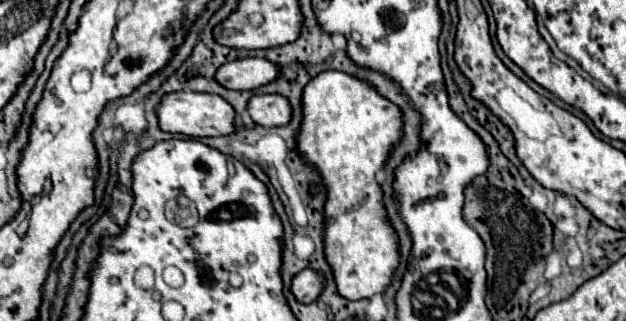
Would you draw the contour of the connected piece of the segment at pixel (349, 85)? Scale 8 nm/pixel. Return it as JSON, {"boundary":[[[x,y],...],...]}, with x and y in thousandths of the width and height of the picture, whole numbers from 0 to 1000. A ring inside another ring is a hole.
{"boundary":[[[522,218],[513,224],[494,268],[487,268],[487,318],[484,318],[484,386],[481,386],[481,480],[487,480],[490,505],[500,505],[516,548],[522,579],[522,629],[519,629],[519,798],[532,829],[532,860],[538,879],[538,903],[545,922],[558,935],[596,928],[618,903],[628,872],[628,854],[637,829],[637,735],[628,698],[618,685],[618,654],[612,636],[612,586],[599,561],[599,542],[615,517],[625,486],[631,449],[644,430],[644,368],[641,336],[609,299],[602,274],[573,249],[554,224]]]}

